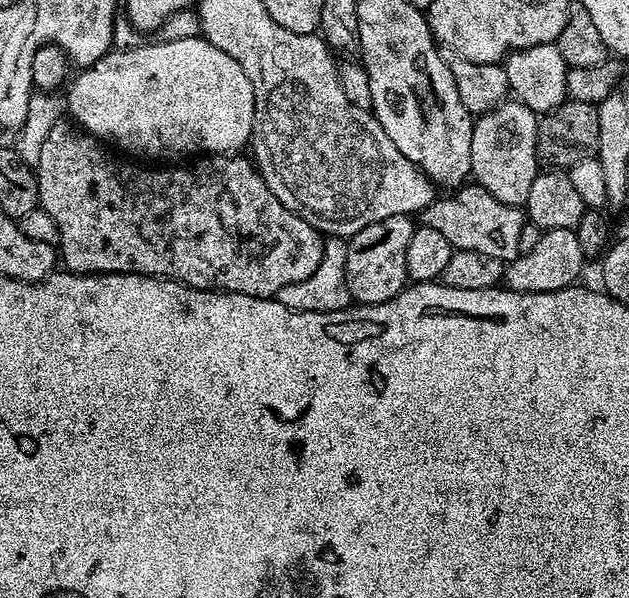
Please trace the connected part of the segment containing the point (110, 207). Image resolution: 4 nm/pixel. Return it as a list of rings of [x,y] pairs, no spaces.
[[[54,120],[51,131],[43,139],[43,151],[39,151],[39,163],[35,167],[37,186],[39,187],[39,205],[55,221],[61,236],[59,257],[64,268],[75,273],[138,273],[144,277],[159,277],[167,281],[178,281],[180,285],[189,285],[193,289],[207,289],[215,293],[238,293],[252,297],[276,298],[279,291],[288,285],[295,285],[315,275],[323,255],[326,242],[323,235],[311,223],[295,215],[267,187],[261,177],[261,170],[245,155],[209,155],[198,165],[190,169],[144,169],[141,165],[132,165],[129,161],[120,161],[108,153],[110,150],[92,133],[68,120]]]

